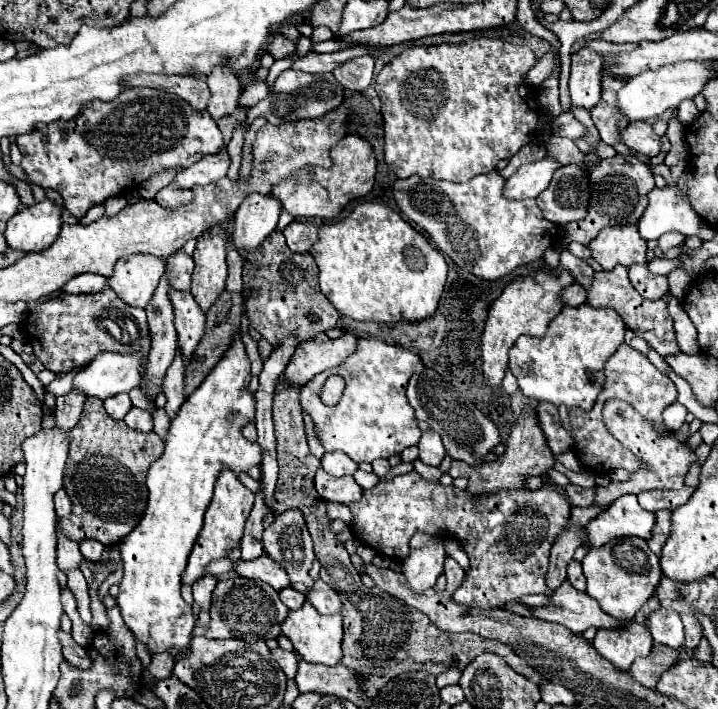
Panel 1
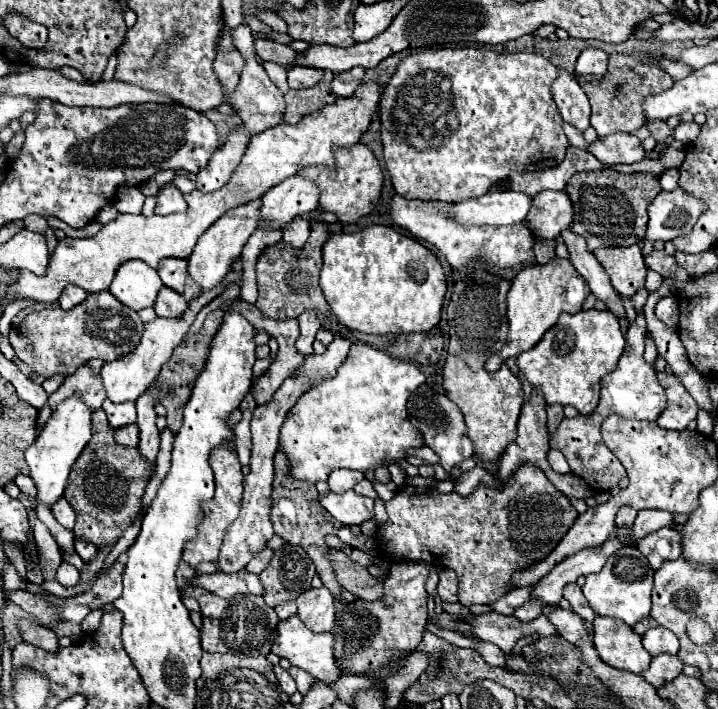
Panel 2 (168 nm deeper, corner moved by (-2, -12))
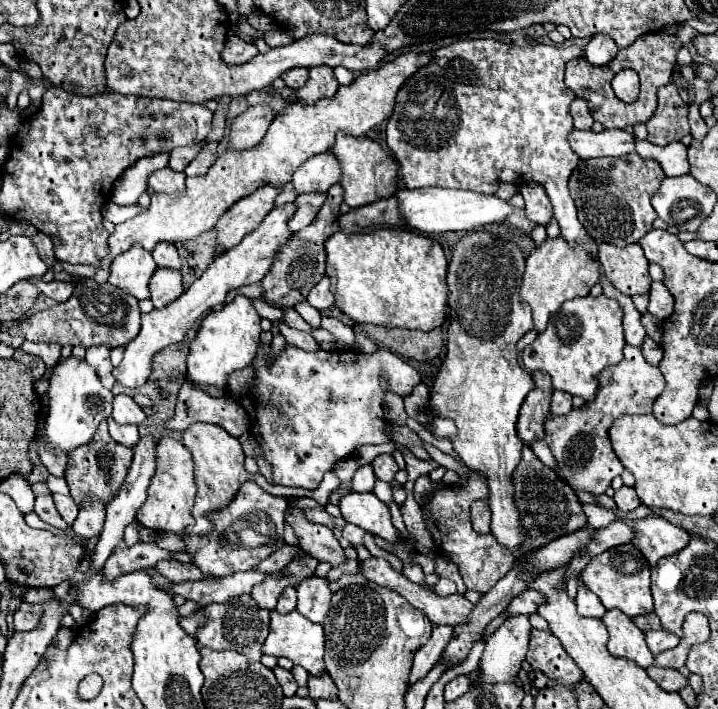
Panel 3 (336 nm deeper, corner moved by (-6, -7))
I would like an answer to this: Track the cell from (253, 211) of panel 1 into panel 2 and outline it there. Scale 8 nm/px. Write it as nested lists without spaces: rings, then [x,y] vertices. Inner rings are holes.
[[[298,174],[286,178],[282,184],[270,188],[262,196],[260,222],[276,224],[278,228],[282,228],[294,216],[318,208],[318,198],[320,198],[320,190],[312,180],[302,178]]]

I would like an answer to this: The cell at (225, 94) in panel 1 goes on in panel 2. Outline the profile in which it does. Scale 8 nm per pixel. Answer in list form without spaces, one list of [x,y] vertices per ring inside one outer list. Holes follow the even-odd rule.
[[[238,50],[216,54],[214,72],[220,78],[220,82],[222,82],[224,90],[226,90],[226,96],[230,92],[234,92],[234,88],[238,86],[238,78],[240,78],[242,68],[244,68],[244,58],[242,58],[242,54]]]

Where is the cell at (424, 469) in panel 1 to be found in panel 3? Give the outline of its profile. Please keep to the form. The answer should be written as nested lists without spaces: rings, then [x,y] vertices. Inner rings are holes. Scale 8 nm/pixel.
[[[376,479],[373,493],[386,504],[394,501],[390,484],[380,479]]]

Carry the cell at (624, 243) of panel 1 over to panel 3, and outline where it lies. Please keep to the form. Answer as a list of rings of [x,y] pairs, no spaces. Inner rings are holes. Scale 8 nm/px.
[[[602,243],[598,251],[598,259],[606,277],[624,295],[632,297],[650,291],[652,277],[648,273],[648,261],[642,249],[638,247],[638,243],[632,243],[622,249]]]

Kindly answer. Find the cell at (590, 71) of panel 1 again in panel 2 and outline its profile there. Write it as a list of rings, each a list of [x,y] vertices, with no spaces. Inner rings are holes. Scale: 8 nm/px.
[[[586,48],[576,62],[576,76],[582,74],[594,74],[594,76],[604,76],[606,74],[606,64],[608,64],[608,54],[600,48]]]

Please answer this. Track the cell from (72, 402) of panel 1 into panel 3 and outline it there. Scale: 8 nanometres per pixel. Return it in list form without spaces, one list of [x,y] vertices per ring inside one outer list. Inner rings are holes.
[[[100,345],[100,347],[88,347],[86,349],[86,363],[94,367],[94,371],[98,373],[100,381],[104,383],[104,387],[112,389],[116,379],[112,377],[112,363],[110,363],[110,347]]]

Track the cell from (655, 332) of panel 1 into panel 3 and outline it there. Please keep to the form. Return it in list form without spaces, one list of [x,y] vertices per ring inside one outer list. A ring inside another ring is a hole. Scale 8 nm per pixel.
[[[652,283],[648,311],[658,319],[668,319],[668,315],[672,315],[674,299],[672,299],[672,293],[668,291],[668,287],[664,287],[664,283]]]

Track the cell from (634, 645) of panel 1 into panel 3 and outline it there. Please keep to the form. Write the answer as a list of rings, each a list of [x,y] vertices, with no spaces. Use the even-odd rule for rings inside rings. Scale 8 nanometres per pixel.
[[[610,609],[606,611],[602,621],[610,633],[608,651],[614,657],[634,661],[642,669],[654,663],[654,655],[644,641],[644,633],[632,623],[630,617],[626,617],[620,609]]]

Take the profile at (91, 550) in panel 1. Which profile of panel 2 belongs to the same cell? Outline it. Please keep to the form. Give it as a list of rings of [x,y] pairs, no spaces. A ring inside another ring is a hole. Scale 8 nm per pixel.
[[[76,540],[74,542],[74,548],[76,548],[76,552],[80,554],[80,558],[86,562],[86,560],[90,560],[90,558],[94,558],[96,556],[96,546],[92,544],[92,542],[84,542],[84,540]]]

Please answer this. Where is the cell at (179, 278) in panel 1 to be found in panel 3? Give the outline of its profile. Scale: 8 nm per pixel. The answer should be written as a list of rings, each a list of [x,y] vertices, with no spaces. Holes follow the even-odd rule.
[[[160,243],[154,251],[152,257],[158,267],[168,267],[168,269],[182,269],[182,259],[178,255],[178,249],[172,243]]]

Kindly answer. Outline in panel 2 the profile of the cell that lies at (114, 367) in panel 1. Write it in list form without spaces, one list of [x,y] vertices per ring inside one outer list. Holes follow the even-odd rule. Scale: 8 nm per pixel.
[[[242,258],[236,260],[236,264],[232,264],[232,270],[228,272],[228,276],[224,276],[224,280],[222,280],[216,288],[212,288],[212,290],[200,290],[200,292],[196,294],[196,298],[192,298],[192,300],[188,302],[188,308],[186,308],[186,312],[184,312],[180,318],[156,318],[156,320],[144,324],[142,340],[140,340],[140,344],[136,346],[136,350],[132,350],[130,354],[118,358],[116,362],[106,362],[104,368],[102,368],[102,372],[100,372],[100,374],[102,374],[102,380],[104,380],[104,388],[106,388],[108,398],[110,398],[112,402],[128,402],[128,400],[130,400],[130,402],[136,402],[138,396],[142,396],[142,394],[152,386],[152,382],[156,380],[162,364],[170,360],[174,348],[182,344],[182,340],[184,340],[184,336],[188,334],[188,330],[190,330],[192,322],[196,320],[198,312],[200,312],[204,306],[208,306],[214,298],[218,298],[218,296],[224,292],[226,286],[238,284],[238,282],[240,282],[240,276],[242,276]]]

